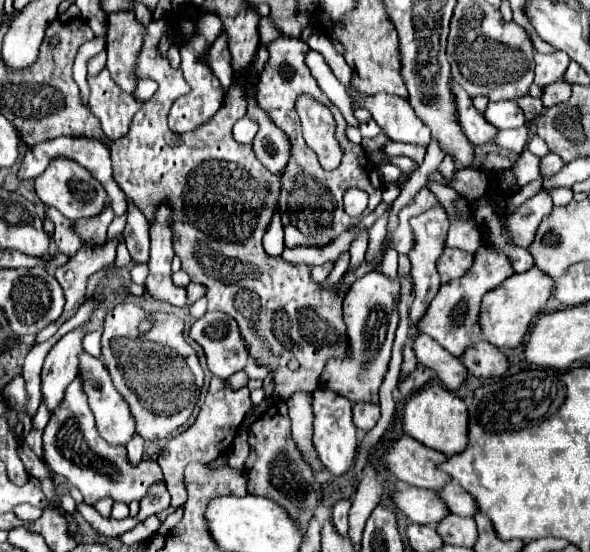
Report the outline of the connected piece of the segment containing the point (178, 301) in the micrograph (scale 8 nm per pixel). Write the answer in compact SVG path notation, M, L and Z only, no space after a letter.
M158 207L154 225L150 227L150 263L148 263L148 277L144 281L144 289L158 301L166 301L174 307L186 305L186 289L176 287L172 283L170 261L174 257L172 249L172 231L170 231L170 207Z

